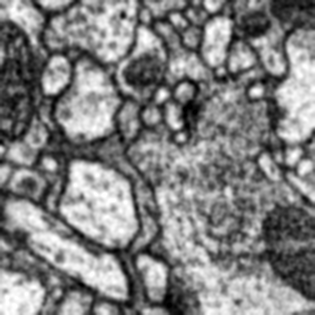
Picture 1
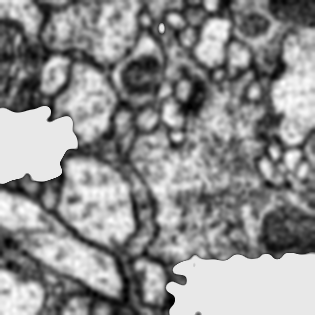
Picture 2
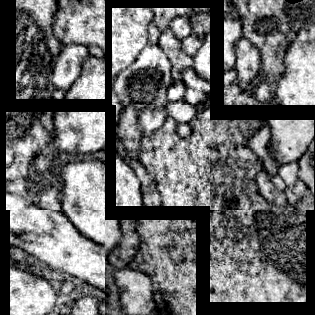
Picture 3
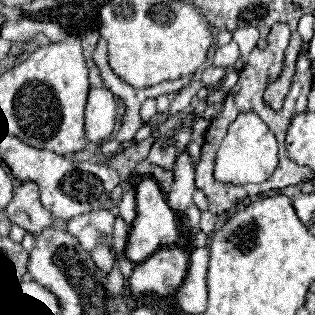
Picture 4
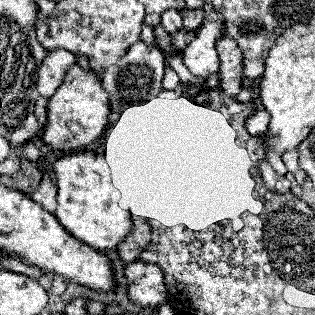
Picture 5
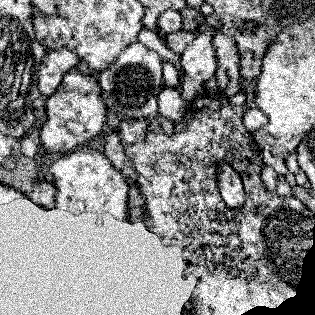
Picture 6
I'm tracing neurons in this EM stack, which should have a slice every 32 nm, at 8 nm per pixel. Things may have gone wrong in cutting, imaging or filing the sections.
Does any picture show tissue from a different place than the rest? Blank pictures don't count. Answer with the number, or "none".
4

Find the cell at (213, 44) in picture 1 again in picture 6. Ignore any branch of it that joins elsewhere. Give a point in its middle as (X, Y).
(199, 62)

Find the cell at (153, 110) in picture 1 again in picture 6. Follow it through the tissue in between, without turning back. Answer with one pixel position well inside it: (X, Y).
(130, 131)

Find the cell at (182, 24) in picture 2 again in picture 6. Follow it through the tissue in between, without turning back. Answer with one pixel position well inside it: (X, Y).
(170, 21)

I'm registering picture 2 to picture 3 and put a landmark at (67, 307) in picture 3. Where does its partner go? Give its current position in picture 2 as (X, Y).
(58, 307)

